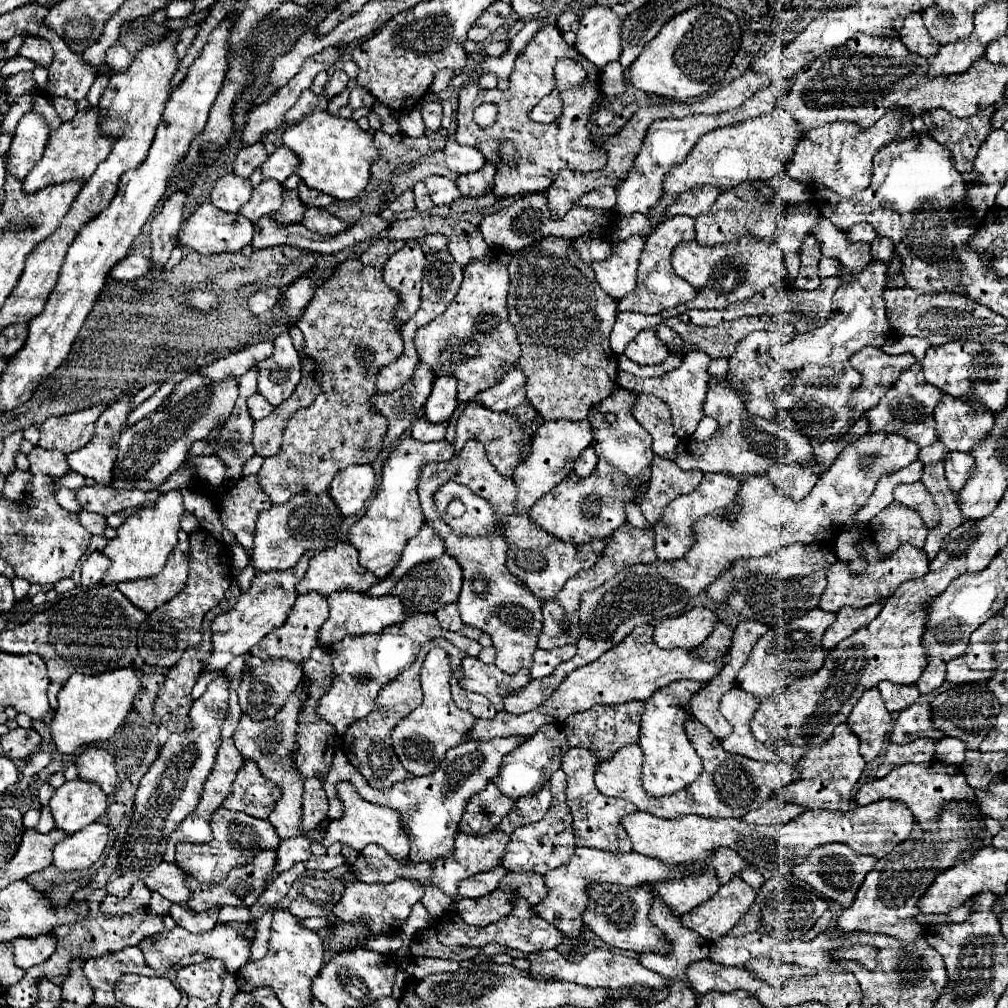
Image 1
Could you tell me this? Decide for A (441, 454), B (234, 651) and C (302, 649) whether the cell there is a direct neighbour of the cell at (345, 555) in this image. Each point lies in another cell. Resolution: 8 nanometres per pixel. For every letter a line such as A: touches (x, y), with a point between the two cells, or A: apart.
A: touches (358, 560)
B: touches (303, 576)
C: touches (315, 591)

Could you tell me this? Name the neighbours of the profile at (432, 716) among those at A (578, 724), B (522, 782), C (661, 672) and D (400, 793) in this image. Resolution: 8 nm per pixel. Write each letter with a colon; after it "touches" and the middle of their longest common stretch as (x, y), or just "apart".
A: apart
B: apart
C: touches (471, 728)
D: touches (439, 761)

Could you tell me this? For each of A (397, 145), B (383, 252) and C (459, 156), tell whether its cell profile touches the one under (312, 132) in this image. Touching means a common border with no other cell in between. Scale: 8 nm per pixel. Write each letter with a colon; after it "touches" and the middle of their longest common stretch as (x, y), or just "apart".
A: touches (377, 156)
B: apart
C: apart

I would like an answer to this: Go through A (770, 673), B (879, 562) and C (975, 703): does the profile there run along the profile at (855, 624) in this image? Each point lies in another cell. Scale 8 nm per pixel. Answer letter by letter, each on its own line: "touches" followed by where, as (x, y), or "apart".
A: touches (825, 631)
B: touches (859, 607)
C: apart

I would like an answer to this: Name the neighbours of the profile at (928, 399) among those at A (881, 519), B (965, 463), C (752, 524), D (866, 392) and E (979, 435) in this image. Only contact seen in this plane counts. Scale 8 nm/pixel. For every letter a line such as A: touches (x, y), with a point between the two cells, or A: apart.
A: apart
B: apart
C: touches (899, 435)
D: touches (890, 387)
E: touches (934, 418)

